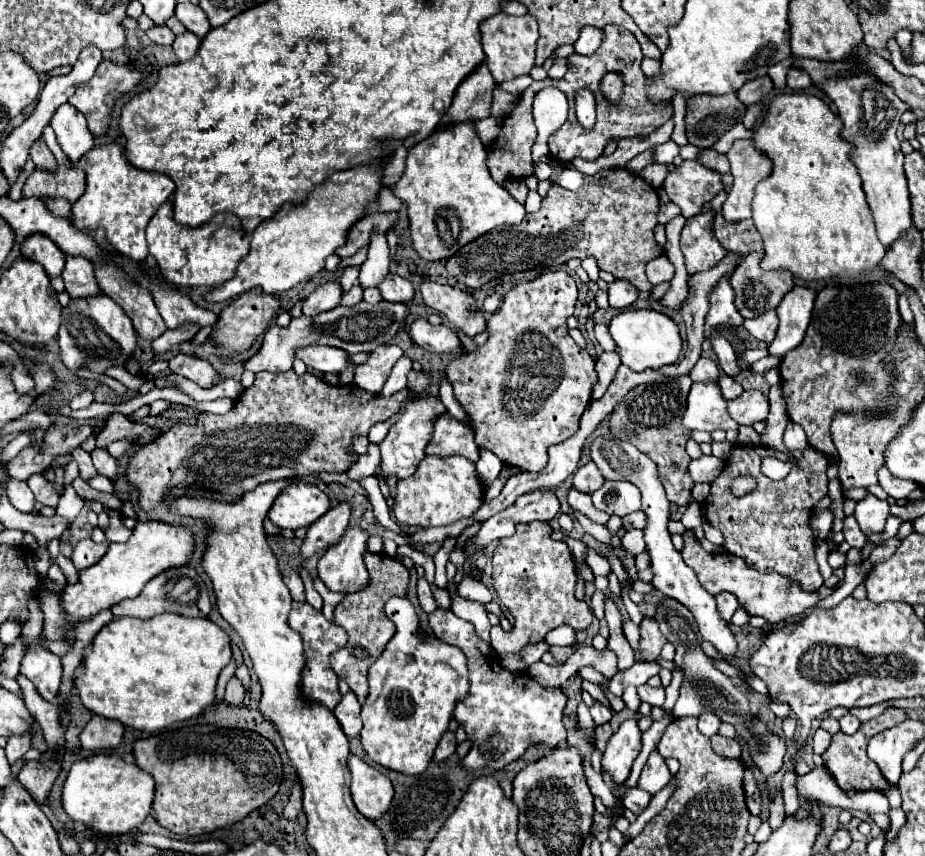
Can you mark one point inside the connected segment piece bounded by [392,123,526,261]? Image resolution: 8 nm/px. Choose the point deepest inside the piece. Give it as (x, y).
(450, 193)

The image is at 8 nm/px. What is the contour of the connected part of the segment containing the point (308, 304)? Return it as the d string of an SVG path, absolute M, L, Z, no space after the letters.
M338 281L322 283L322 285L318 285L318 289L314 293L310 293L302 301L302 313L304 315L318 315L318 313L330 311L340 303L340 297L342 297L342 287Z

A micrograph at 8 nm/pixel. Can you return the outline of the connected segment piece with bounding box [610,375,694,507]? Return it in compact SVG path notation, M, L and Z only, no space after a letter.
M682 375L678 379L664 379L660 383L634 387L610 413L610 433L620 441L632 443L658 465L660 481L666 489L668 501L680 507L690 501L690 493L694 487L694 481L688 475L690 457L686 453L686 441L690 439L692 431L682 425L690 385L692 379L688 375Z

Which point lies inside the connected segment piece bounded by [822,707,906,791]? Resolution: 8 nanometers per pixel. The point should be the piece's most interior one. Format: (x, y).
(846, 759)

